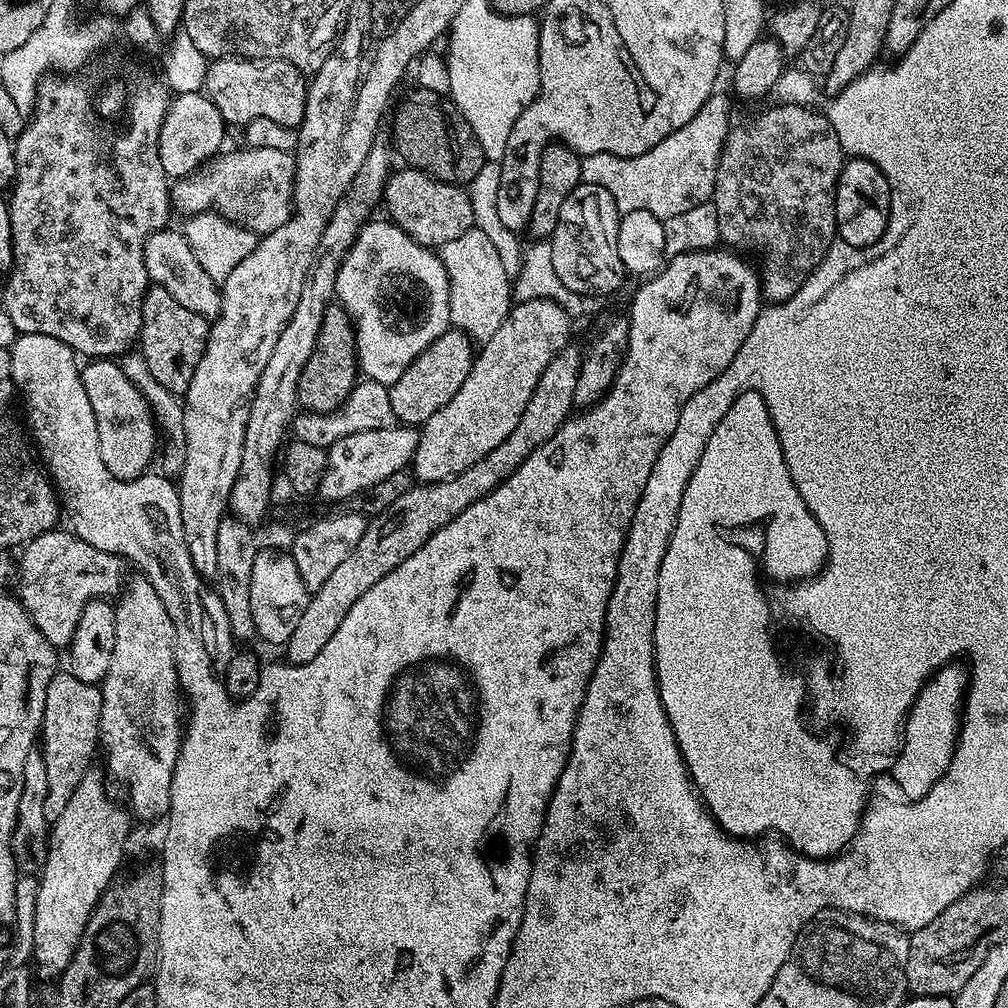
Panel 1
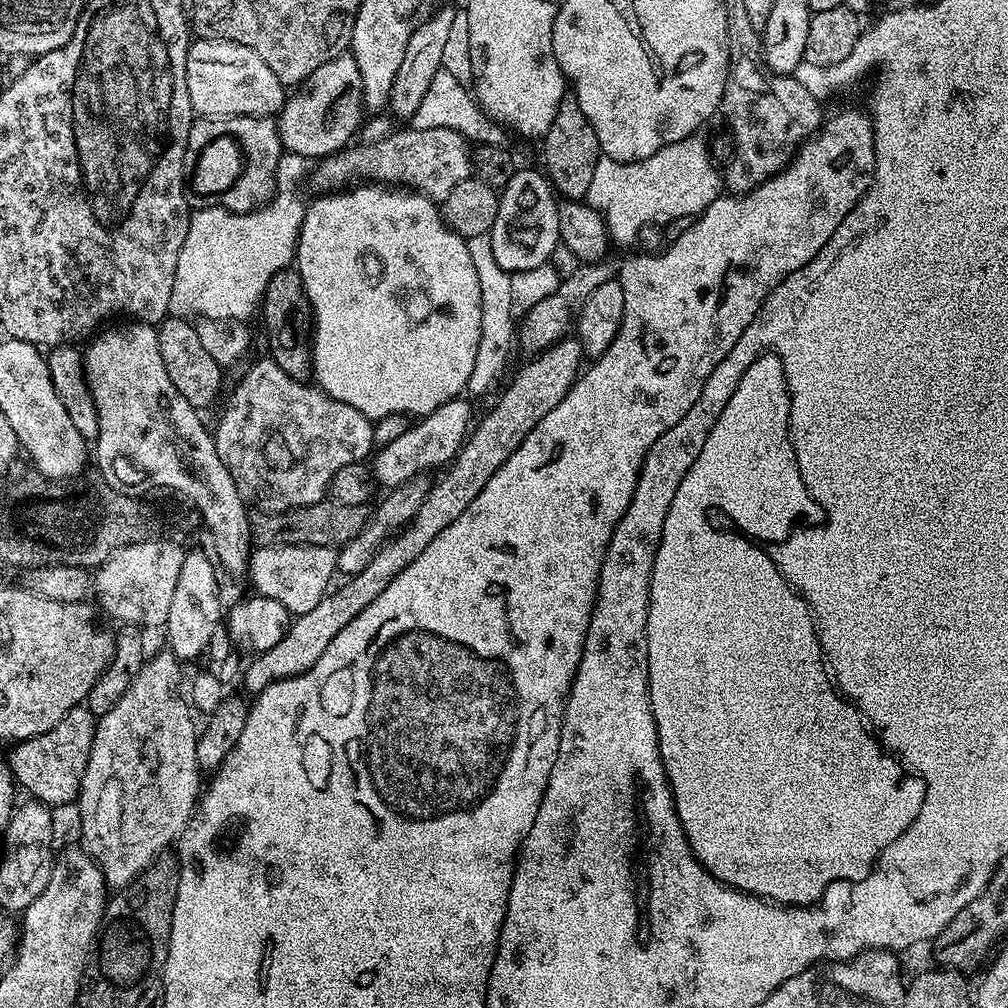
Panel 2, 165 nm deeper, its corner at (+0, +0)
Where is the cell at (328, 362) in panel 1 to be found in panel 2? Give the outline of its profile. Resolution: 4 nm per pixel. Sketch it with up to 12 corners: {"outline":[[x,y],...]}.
{"outline":[[295,267],[262,297],[270,359],[290,378],[313,375],[314,321]]}

